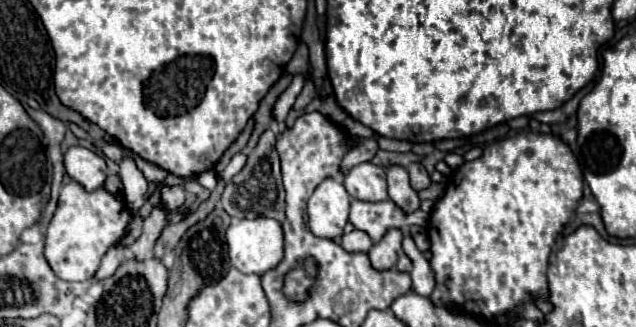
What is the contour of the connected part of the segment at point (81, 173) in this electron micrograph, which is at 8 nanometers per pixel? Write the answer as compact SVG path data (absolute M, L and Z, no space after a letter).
M70 147L64 155L64 167L66 173L70 175L70 179L74 179L76 183L80 183L86 191L96 191L100 187L104 187L104 181L108 177L108 167L106 161L86 149L86 147Z

